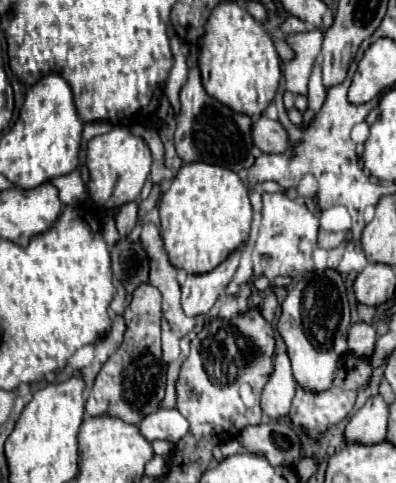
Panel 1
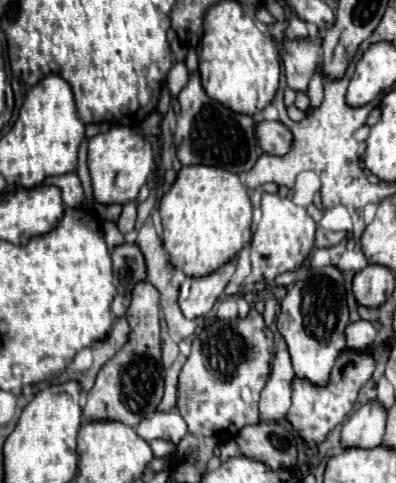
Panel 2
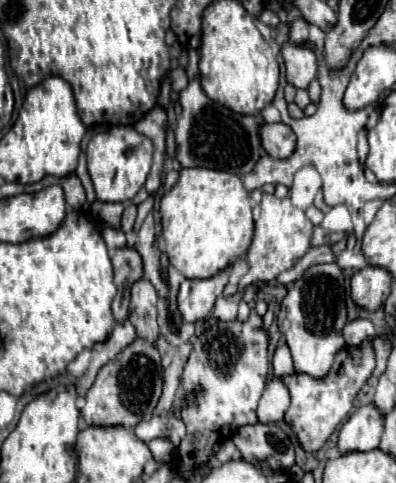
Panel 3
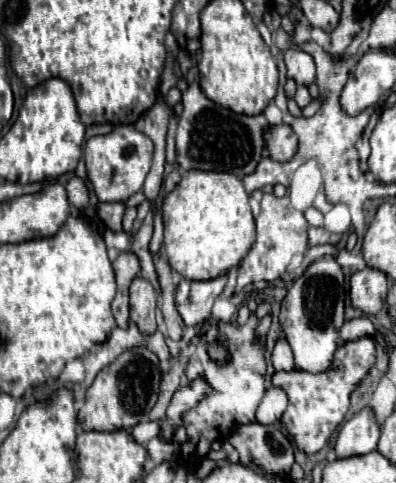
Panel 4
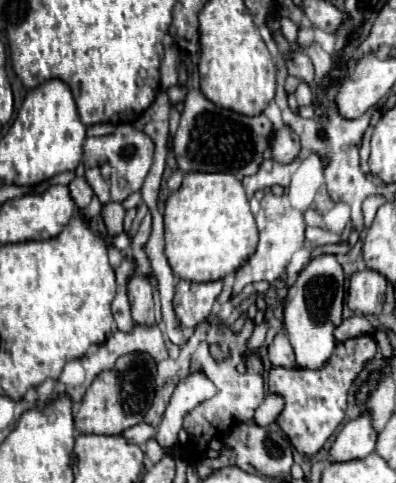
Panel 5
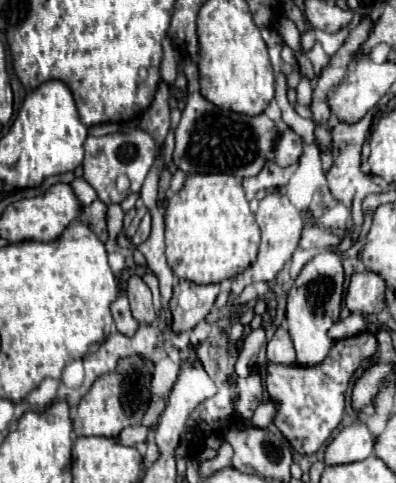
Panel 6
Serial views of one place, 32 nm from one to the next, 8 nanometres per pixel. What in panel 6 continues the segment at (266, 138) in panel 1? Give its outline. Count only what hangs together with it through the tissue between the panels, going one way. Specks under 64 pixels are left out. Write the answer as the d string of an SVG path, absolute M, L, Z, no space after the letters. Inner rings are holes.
M290 128L282 130L278 134L276 146L274 146L274 162L280 166L290 166L290 164L298 162L300 154L302 154L300 136L296 136L296 132L292 132Z

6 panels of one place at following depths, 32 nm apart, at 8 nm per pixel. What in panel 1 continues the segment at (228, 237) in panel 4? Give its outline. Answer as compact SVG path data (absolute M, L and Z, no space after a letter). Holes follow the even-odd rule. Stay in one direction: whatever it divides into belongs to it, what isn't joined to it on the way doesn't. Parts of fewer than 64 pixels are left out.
M206 162L182 164L170 188L162 194L158 208L162 240L170 262L188 274L210 272L230 252L240 248L250 234L252 206L248 188L236 172L222 166Z

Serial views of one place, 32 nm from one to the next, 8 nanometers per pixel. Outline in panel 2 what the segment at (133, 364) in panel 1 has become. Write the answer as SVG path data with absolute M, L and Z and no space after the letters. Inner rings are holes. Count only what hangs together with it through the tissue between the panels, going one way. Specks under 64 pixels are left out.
M140 282L132 290L132 302L126 312L130 324L128 342L102 366L88 392L84 416L88 420L120 420L138 426L140 420L154 414L164 396L164 364L160 358L160 292L150 282Z

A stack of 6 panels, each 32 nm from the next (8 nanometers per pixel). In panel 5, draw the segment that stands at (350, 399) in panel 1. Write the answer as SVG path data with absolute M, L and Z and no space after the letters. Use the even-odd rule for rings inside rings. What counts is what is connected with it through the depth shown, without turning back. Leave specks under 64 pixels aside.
M366 334L360 338L352 338L346 342L340 342L336 346L336 352L332 354L332 360L320 370L304 370L304 368L272 368L270 370L270 392L278 392L284 396L286 406L284 412L278 416L278 426L288 434L292 446L302 454L316 454L326 440L334 434L338 424L346 416L348 408L348 392L354 384L354 380L360 376L360 372L366 368L368 362L374 360L374 354L378 350L378 344L374 336Z

